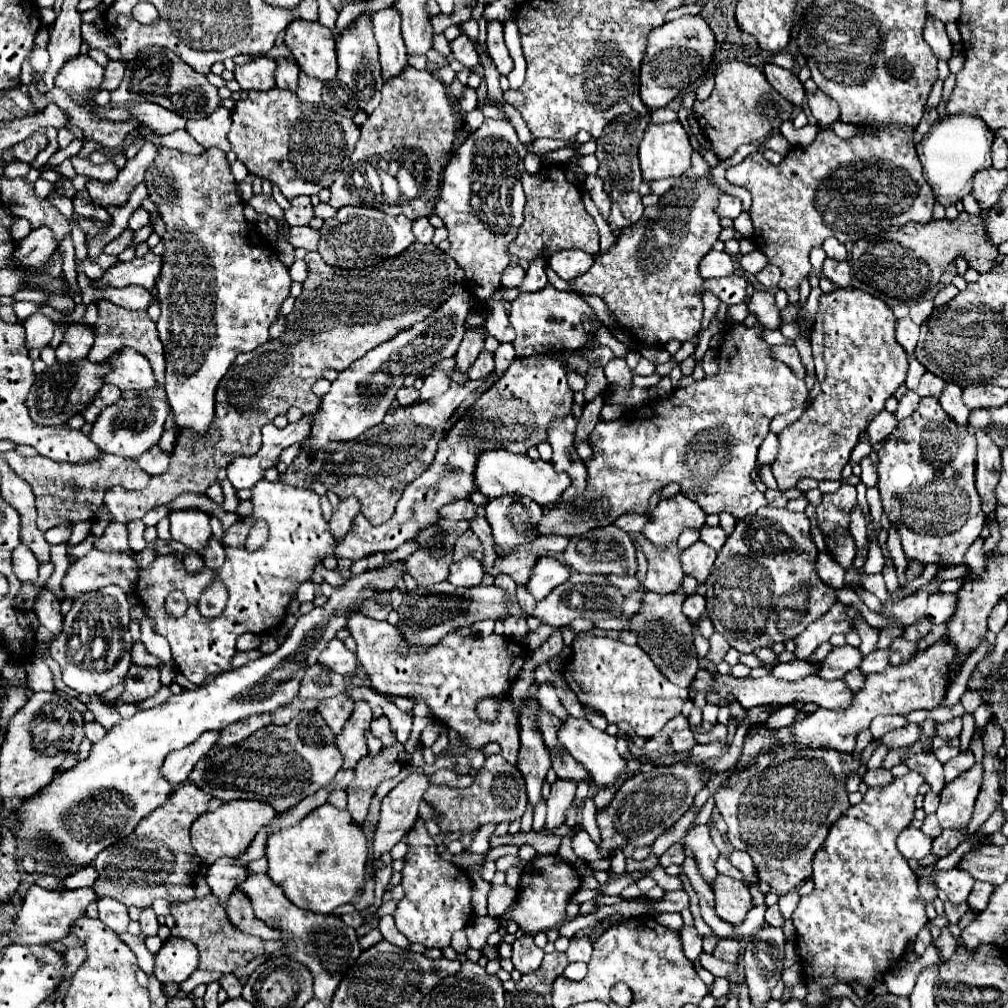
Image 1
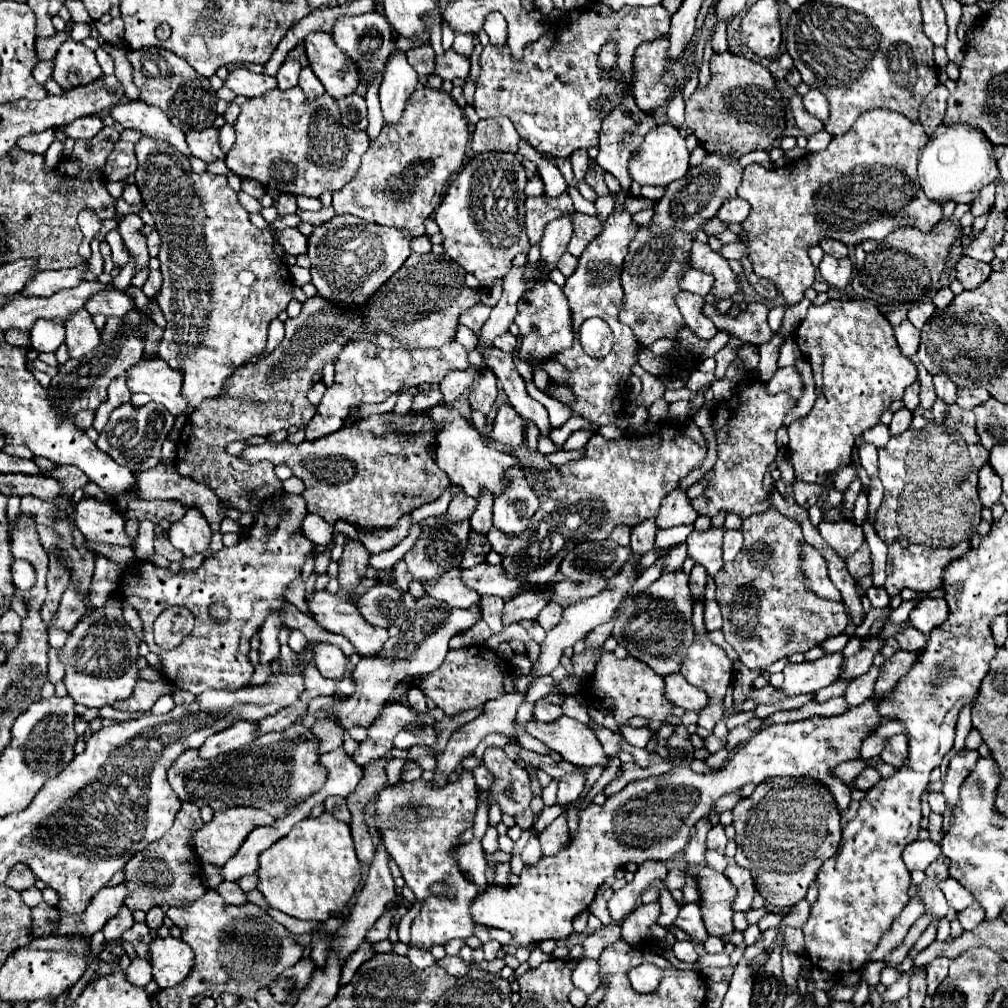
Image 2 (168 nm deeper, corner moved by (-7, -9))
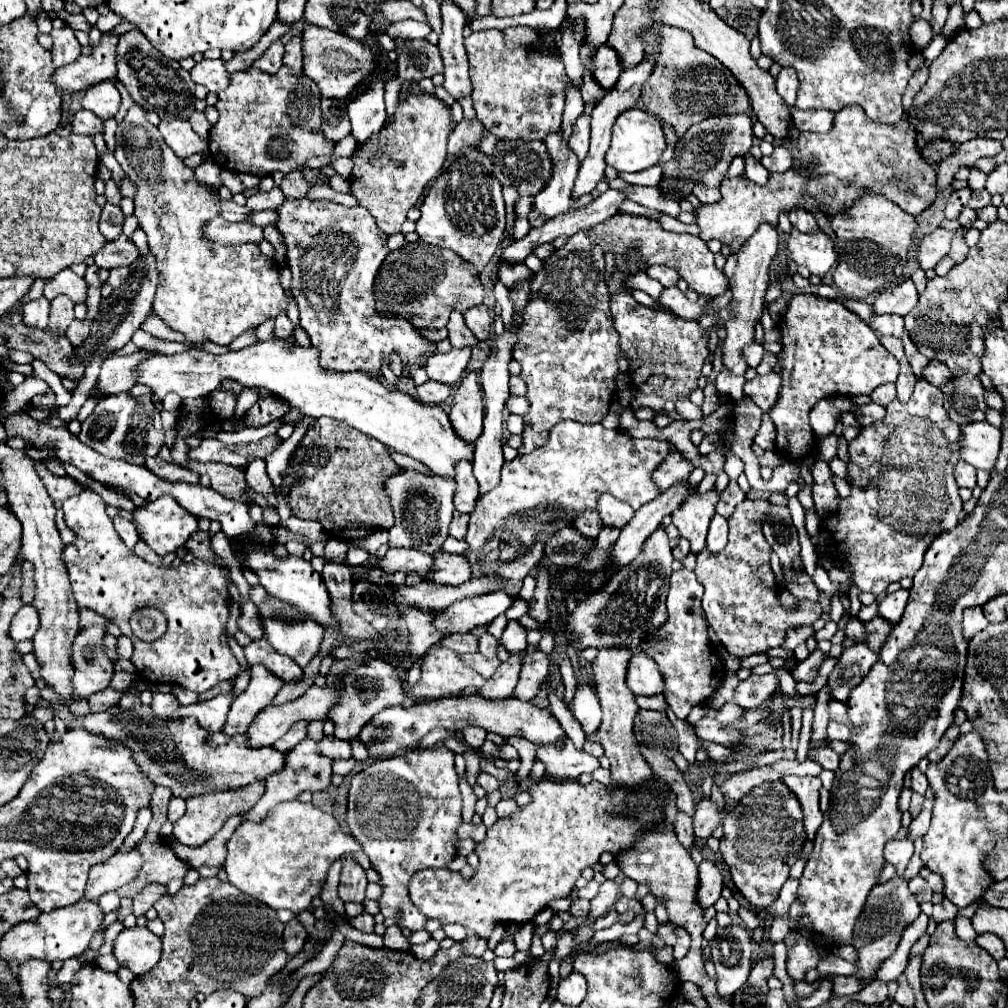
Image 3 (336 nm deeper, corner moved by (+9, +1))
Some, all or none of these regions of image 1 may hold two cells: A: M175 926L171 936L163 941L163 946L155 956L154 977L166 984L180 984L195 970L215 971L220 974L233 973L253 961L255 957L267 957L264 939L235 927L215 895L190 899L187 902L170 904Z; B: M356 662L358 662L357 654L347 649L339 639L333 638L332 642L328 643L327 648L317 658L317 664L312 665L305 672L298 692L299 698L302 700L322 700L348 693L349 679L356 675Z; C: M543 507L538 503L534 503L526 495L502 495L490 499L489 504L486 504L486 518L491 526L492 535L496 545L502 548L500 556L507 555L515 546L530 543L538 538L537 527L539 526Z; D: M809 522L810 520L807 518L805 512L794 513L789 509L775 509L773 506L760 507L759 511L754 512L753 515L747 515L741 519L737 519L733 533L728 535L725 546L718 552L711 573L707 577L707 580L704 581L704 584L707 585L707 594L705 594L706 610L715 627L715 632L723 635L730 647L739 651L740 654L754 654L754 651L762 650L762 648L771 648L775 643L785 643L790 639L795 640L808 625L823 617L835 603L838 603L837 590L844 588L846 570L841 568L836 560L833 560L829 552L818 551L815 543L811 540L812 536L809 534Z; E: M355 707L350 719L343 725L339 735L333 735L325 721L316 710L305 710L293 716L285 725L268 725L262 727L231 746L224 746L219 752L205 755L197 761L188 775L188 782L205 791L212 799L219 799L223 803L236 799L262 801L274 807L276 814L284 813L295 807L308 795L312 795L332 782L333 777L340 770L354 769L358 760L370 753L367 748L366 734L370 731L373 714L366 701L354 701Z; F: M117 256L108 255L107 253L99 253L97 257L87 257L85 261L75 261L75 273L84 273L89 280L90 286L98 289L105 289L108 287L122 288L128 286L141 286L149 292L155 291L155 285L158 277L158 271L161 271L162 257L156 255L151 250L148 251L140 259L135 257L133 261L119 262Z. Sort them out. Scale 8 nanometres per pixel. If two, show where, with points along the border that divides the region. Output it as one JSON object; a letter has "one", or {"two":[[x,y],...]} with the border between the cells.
{"A":{"two":[[171,936],[187,938],[196,947],[198,950],[198,967]]},"B":{"two":[[317,664],[326,666],[348,679]]},"C":"one","D":{"two":[[818,551],[814,560],[816,574],[822,582],[836,590]]},"E":{"two":[[335,736],[333,745],[340,753],[342,769]]},"F":{"two":[[118,262],[114,262],[96,278],[89,279]]}}

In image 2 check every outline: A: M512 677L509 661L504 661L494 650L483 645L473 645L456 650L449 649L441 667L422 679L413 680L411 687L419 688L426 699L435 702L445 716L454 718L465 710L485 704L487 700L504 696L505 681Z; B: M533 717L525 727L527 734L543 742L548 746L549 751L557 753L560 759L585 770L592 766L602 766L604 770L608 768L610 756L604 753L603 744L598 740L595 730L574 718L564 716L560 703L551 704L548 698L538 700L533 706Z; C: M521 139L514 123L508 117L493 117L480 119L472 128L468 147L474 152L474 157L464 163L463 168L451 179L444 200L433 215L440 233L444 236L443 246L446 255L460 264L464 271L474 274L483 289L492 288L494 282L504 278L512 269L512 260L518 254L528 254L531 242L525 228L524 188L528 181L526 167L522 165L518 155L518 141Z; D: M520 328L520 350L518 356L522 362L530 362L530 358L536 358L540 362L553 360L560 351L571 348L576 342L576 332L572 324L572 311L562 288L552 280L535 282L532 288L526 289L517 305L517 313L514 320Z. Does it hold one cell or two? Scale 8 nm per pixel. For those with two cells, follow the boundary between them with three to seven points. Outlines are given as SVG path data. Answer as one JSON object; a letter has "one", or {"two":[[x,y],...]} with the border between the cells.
{"A":"one","B":{"two":[[563,715],[547,722],[536,720],[534,717]]},"C":{"two":[[516,153],[507,150],[492,150],[475,155]]},"D":"one"}

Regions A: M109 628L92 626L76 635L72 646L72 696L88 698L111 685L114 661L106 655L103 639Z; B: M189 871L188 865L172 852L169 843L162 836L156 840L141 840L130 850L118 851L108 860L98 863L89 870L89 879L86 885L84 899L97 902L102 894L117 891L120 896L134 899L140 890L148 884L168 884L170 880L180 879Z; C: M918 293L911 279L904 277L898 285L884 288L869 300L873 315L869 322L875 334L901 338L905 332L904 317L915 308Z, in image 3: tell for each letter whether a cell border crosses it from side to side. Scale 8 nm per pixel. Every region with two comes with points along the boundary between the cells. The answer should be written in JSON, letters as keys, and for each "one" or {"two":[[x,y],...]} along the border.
{"A":"one","B":{"two":[[137,844],[142,864],[135,876],[116,890]]},"C":{"two":[[873,315],[896,313],[903,317]]}}

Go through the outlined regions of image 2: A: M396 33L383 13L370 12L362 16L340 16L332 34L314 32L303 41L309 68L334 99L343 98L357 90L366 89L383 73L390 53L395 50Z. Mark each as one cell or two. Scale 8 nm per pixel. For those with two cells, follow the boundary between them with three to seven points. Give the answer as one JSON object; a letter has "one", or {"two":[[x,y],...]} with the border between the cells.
{"A":{"two":[[331,34],[337,47],[355,66],[360,87]]}}

